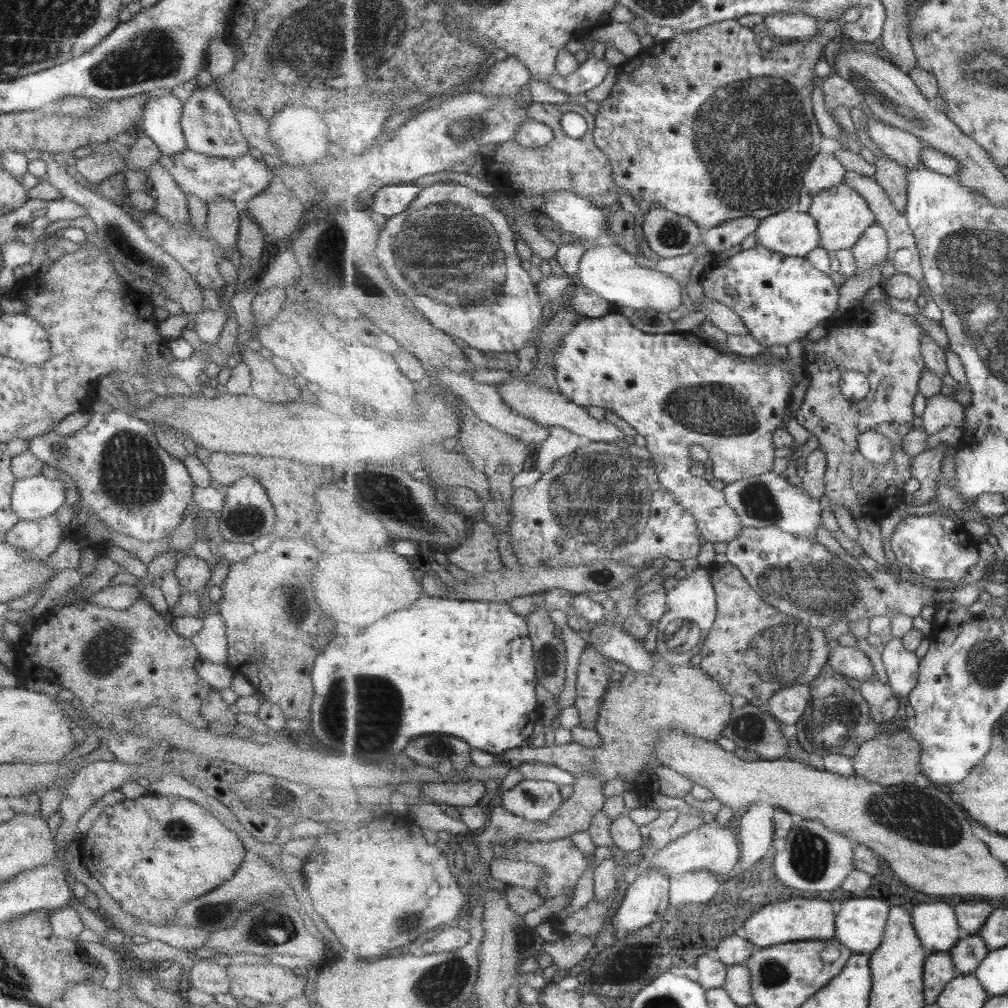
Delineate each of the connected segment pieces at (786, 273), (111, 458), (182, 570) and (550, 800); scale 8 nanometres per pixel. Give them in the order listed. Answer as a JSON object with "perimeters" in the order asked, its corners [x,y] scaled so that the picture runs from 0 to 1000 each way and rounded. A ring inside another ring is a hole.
{"perimeters":[[[[758,244],[737,248],[717,262],[709,260],[708,268],[696,280],[701,295],[713,298],[727,306],[740,319],[745,332],[748,332],[759,344],[784,343],[790,337],[800,335],[815,319],[826,315],[833,302],[833,285],[825,278],[823,271],[817,270],[801,256],[779,254],[767,250]]],[[[115,402],[115,406],[107,410],[95,408],[90,411],[88,420],[70,433],[60,432],[52,427],[46,431],[32,434],[28,446],[37,452],[52,469],[65,467],[75,477],[77,487],[79,487],[79,498],[71,501],[72,512],[74,516],[77,514],[75,520],[78,531],[74,535],[79,540],[80,548],[84,543],[91,544],[95,554],[102,552],[99,547],[108,544],[107,540],[93,538],[87,532],[87,525],[89,525],[89,521],[95,519],[95,515],[101,517],[111,527],[131,532],[141,538],[149,538],[162,535],[172,529],[184,512],[183,506],[191,496],[193,481],[183,458],[167,450],[158,441],[153,425],[145,418],[129,412],[127,405],[121,402]],[[54,440],[62,440],[65,444],[65,449],[62,449],[62,451],[56,449]]],[[[184,549],[176,555],[173,567],[181,587],[194,586],[199,589],[199,585],[204,583],[204,579],[209,574],[209,565],[209,561],[202,555]]],[[[526,773],[500,785],[499,795],[502,803],[527,814],[546,813],[561,798],[555,778]]]]}

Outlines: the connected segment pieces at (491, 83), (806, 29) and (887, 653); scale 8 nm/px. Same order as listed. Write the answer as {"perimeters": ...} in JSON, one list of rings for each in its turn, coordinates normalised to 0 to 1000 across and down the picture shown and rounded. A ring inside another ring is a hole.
{"perimeters":[[[[514,57],[494,61],[479,80],[479,89],[490,96],[510,96],[530,79],[529,71]]],[[[774,12],[774,14],[762,14],[758,25],[763,28],[770,40],[804,40],[813,34],[817,23],[802,14]]],[[[883,633],[877,641],[876,658],[888,689],[903,691],[913,679],[913,651],[899,643],[895,633]]]]}

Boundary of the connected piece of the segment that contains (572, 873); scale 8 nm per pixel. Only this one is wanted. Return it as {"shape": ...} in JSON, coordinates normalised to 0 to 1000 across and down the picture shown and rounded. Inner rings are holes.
{"shape":[[[566,830],[550,834],[533,834],[531,836],[512,837],[510,842],[504,842],[502,837],[490,838],[492,852],[512,852],[513,854],[526,854],[538,857],[542,861],[542,868],[538,872],[538,884],[534,885],[540,895],[554,891],[554,889],[569,889],[573,873],[579,869],[583,855],[581,847],[571,839],[571,835]]]}

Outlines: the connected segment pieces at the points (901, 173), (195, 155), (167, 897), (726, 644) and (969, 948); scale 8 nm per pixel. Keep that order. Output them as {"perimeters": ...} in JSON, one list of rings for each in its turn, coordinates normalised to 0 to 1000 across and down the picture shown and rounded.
{"perimeters":[[[[878,152],[875,153],[875,155],[871,155],[869,158],[869,179],[884,195],[891,209],[900,209],[902,204],[902,186],[904,185],[902,181],[903,171],[903,166],[895,165],[891,159],[883,157],[883,155]]],[[[188,148],[177,151],[175,155],[160,155],[156,158],[166,171],[171,173],[178,187],[186,193],[190,191],[207,202],[211,196],[224,196],[233,202],[242,202],[257,194],[272,180],[270,167],[263,159],[256,159],[245,152],[233,158],[204,155]]],[[[146,787],[136,794],[124,793],[114,800],[99,804],[79,834],[80,852],[89,867],[101,876],[105,885],[121,903],[153,918],[175,915],[175,900],[212,883],[232,869],[244,848],[236,825],[224,821],[220,814],[190,794],[172,789]]],[[[728,559],[710,562],[708,579],[712,587],[712,611],[706,627],[697,640],[696,662],[707,675],[716,679],[727,691],[739,691],[743,698],[762,702],[765,693],[776,685],[796,679],[804,680],[822,659],[825,641],[817,624],[781,610],[768,602],[743,578],[739,568]]],[[[970,927],[957,928],[944,945],[952,966],[962,967],[968,966],[970,960],[983,943],[977,931]]]]}

